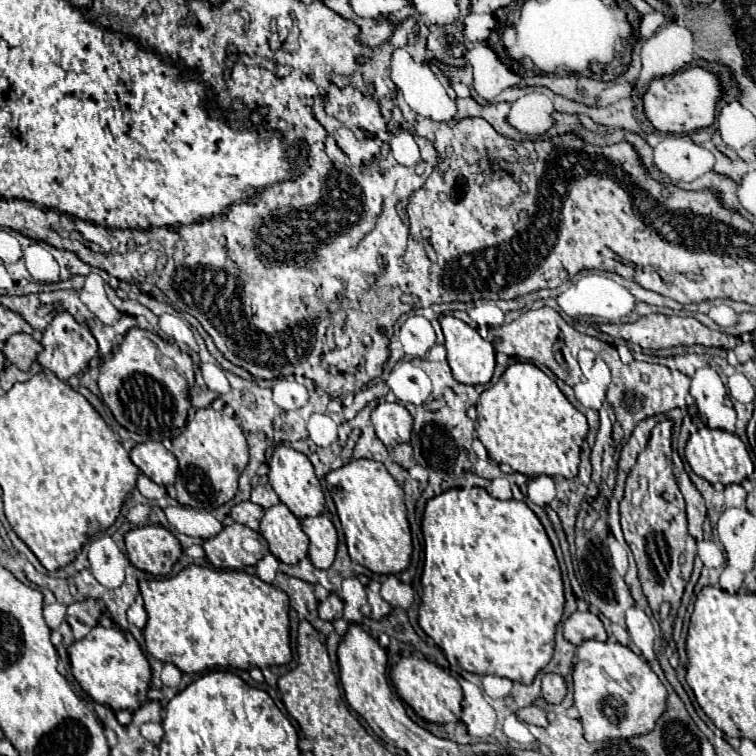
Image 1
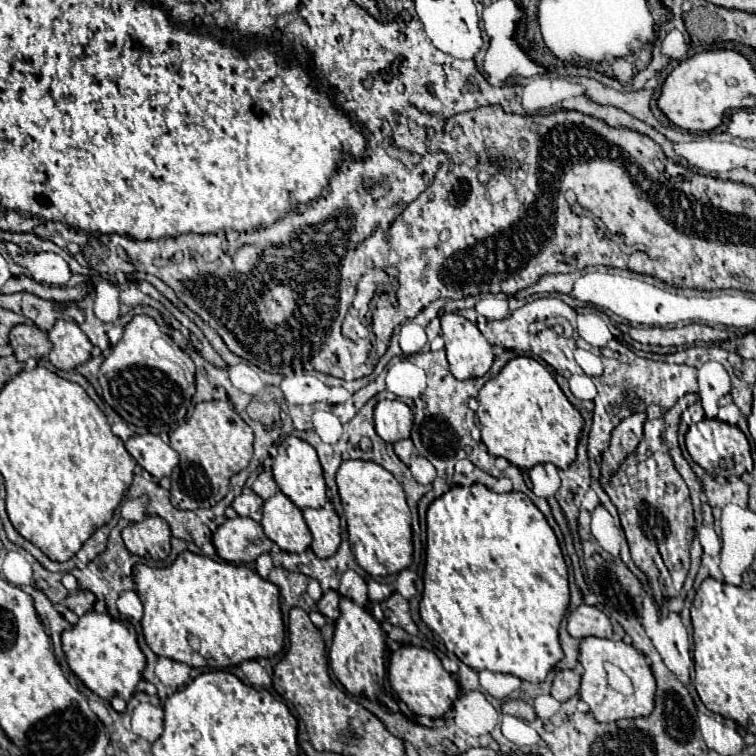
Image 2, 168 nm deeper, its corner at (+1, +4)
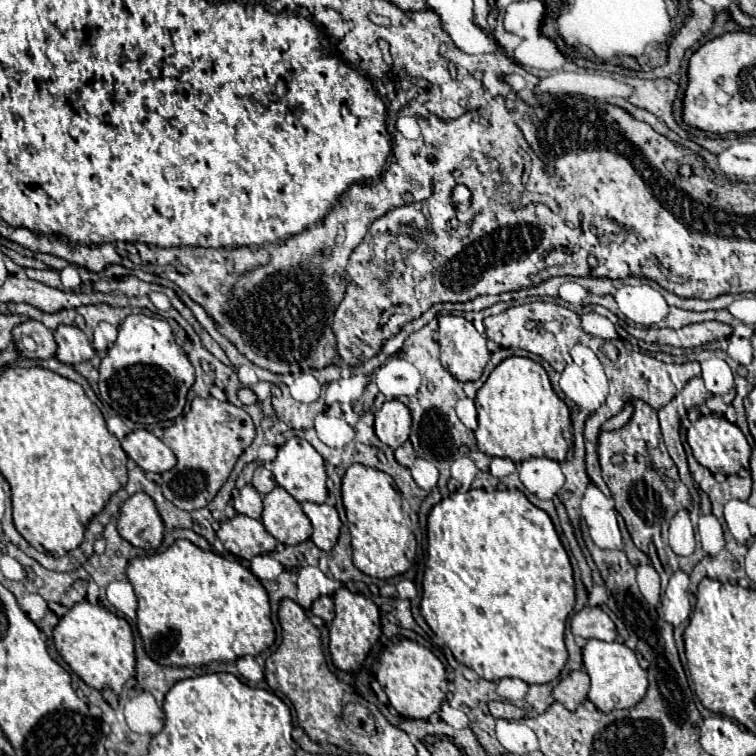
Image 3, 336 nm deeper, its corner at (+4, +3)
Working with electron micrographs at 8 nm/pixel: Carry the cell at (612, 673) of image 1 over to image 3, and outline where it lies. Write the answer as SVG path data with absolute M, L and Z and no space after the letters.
M590 639L584 647L584 667L592 679L588 699L604 713L612 709L628 709L634 707L648 689L648 679L646 671L640 667L636 653L626 647L624 643L606 643L598 639Z

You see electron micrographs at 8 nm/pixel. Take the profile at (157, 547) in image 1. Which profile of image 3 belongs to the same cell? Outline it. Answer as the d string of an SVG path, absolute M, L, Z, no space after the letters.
M136 493L122 503L118 533L134 547L140 547L144 551L158 549L164 537L164 523L148 495Z

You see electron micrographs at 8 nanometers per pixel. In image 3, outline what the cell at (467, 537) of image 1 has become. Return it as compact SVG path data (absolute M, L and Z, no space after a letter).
M470 489L466 493L452 493L450 497L442 499L438 505L432 507L430 517L428 517L428 561L426 561L426 571L424 571L424 583L422 583L422 603L420 603L420 613L430 625L430 629L448 645L452 655L456 657L458 663L474 669L482 679L488 681L498 681L502 677L518 677L526 683L550 683L554 681L562 667L566 665L568 651L564 645L564 629L568 615L574 609L576 601L576 587L574 587L574 573L572 565L568 559L566 549L560 543L560 537L554 529L554 523L550 515L536 505L532 505L526 495L518 489L496 489L496 491L484 491L484 489Z

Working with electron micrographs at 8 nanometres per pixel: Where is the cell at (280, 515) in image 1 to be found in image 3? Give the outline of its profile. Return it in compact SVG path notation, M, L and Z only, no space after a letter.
M276 487L264 497L262 523L284 545L298 545L312 535L312 523L300 511L300 503L282 487Z

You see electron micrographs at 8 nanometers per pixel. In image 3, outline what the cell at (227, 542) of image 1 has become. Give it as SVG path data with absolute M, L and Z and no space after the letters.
M236 515L234 519L226 519L216 535L232 555L242 559L252 559L262 553L272 553L278 543L264 529L262 521L246 515Z

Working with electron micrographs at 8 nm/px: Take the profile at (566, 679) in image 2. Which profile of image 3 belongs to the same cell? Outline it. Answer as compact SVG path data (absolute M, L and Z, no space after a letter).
M572 671L554 687L554 699L560 701L568 711L576 711L576 707L586 699L590 687L590 679L586 671Z

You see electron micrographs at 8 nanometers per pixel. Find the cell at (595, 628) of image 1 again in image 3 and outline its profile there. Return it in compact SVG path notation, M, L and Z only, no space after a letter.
M590 605L572 617L572 633L584 639L600 641L614 641L618 635L614 621L600 607Z

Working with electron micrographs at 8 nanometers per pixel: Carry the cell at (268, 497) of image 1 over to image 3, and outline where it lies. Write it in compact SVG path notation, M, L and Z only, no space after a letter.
M260 465L260 467L256 467L256 471L254 471L252 485L254 485L254 489L256 489L258 493L266 495L266 493L270 493L270 491L276 487L276 479L274 479L274 475L272 475L270 469L266 469L264 465Z

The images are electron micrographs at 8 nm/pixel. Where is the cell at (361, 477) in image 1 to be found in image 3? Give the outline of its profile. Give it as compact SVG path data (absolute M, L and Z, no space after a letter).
M356 463L348 467L342 479L342 501L346 507L348 529L352 535L354 565L362 573L378 579L390 579L406 573L416 557L416 537L410 529L408 513L404 517L402 497L394 485L394 479L378 469L370 469Z

